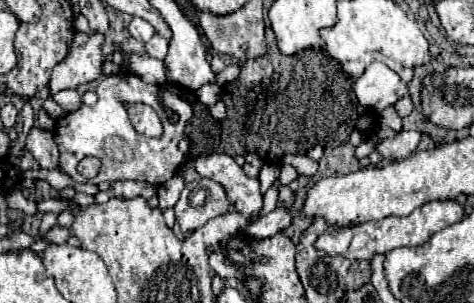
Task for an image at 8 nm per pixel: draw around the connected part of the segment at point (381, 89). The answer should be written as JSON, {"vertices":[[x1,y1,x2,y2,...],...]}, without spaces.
{"vertices":[[374,62,354,82,354,93,364,108,382,112,386,106,392,106,402,96,406,96,408,86,386,64]]}

